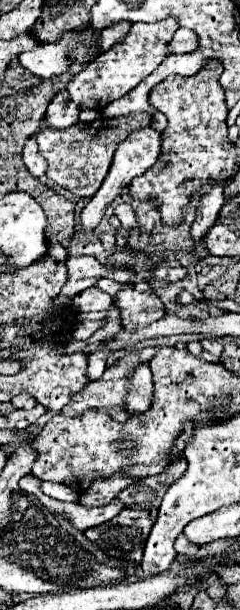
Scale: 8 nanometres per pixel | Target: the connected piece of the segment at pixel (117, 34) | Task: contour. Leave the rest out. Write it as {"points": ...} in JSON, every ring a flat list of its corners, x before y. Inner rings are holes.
{"points":[[120,21,120,23,110,25,108,29,104,29,102,31,102,51,106,51,106,47,112,47,118,39,124,39,130,25,132,25,130,21]]}

